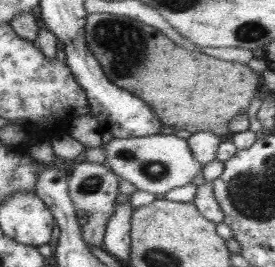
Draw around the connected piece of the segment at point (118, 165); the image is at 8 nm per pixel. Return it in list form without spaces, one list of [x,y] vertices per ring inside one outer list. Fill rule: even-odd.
[[[153,134],[145,137],[111,138],[99,145],[105,154],[105,165],[137,190],[164,194],[169,189],[187,185],[202,166],[192,159],[185,139],[172,134]]]

